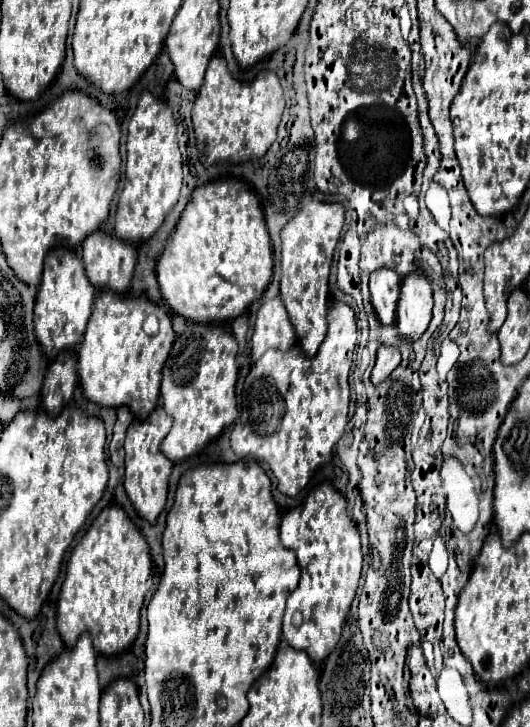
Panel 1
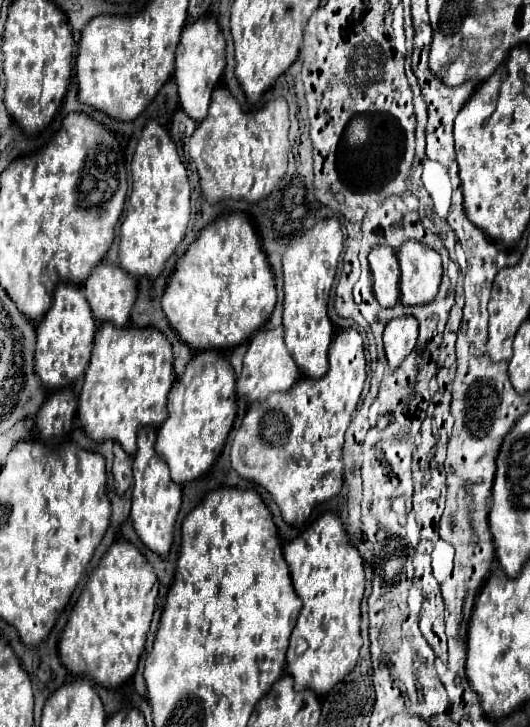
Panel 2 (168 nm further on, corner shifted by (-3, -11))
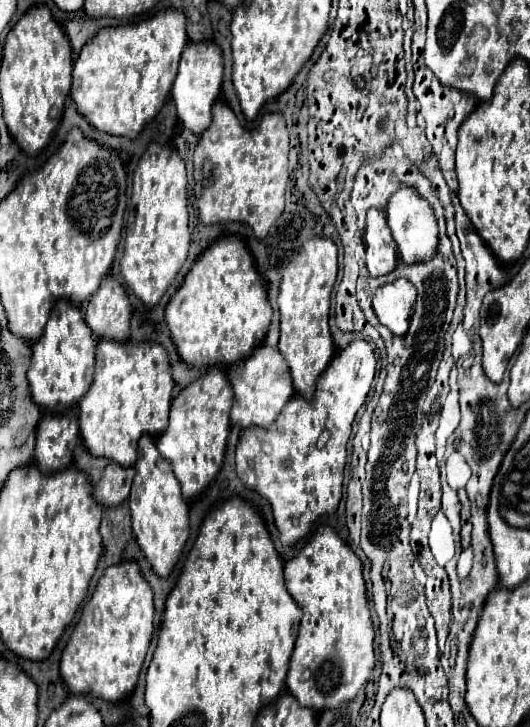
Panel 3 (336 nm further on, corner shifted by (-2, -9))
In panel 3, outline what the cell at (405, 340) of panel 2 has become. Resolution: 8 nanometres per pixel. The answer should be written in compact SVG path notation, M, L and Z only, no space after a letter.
M406 279L386 283L376 291L372 307L380 323L388 327L394 337L402 337L408 331L416 307L416 287Z

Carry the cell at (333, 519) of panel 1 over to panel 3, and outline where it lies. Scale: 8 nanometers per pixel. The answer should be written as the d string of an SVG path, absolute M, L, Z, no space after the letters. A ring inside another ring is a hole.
M324 525L318 527L298 555L286 561L284 575L290 595L304 611L290 659L286 689L300 705L312 707L314 711L354 699L358 689L370 679L376 637L360 559L332 527ZM304 669L312 673L308 679L300 675Z

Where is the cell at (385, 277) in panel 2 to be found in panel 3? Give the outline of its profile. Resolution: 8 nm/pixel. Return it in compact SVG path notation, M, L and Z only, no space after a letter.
M370 209L364 229L364 247L366 247L366 267L370 277L386 277L398 265L398 253L394 239L390 237L390 227L386 225L386 215L378 209Z

